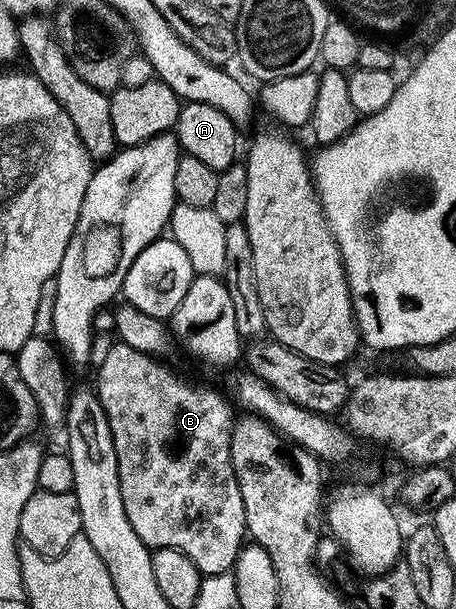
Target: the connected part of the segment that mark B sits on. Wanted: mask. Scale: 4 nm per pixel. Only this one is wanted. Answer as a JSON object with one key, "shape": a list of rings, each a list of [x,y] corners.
{"shape":[[[114,344],[104,364],[96,370],[96,393],[108,416],[108,428],[112,428],[112,444],[116,448],[124,512],[128,512],[136,536],[146,546],[184,552],[203,576],[225,574],[233,571],[234,561],[247,537],[244,500],[230,463],[231,403],[228,398],[226,403],[220,391],[193,386],[158,362],[161,361],[157,357],[136,352],[136,348]]]}

